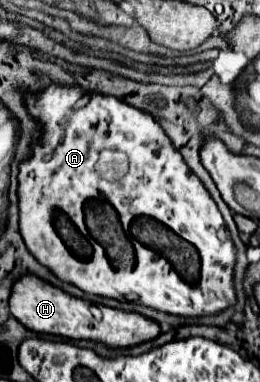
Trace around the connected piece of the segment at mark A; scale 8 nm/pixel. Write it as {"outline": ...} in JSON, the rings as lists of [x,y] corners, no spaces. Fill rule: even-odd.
{"outline":[[[75,86],[49,88],[45,96],[29,96],[27,100],[31,116],[43,126],[41,140],[31,146],[33,158],[19,166],[19,226],[29,252],[59,280],[77,286],[85,294],[115,298],[119,302],[135,302],[183,318],[213,316],[229,306],[235,306],[237,294],[233,270],[237,250],[231,234],[221,234],[221,230],[225,230],[225,220],[201,180],[189,170],[185,160],[181,160],[181,154],[173,148],[173,144],[165,140],[165,132],[157,128],[153,116],[145,116],[145,112],[129,108],[129,104],[113,100],[113,96],[91,96],[91,106],[75,108],[79,98],[81,90]],[[105,148],[115,148],[129,156],[129,170],[117,182],[107,182],[95,172],[99,152]],[[87,200],[109,202],[117,210],[125,232],[129,232],[129,226],[137,216],[155,218],[175,230],[175,234],[199,250],[199,282],[195,286],[183,282],[167,258],[157,256],[153,248],[143,246],[139,240],[133,240],[137,254],[135,268],[123,274],[115,272],[105,256],[105,250],[89,236],[85,226],[83,204]],[[55,212],[63,212],[91,242],[91,260],[77,258],[63,244],[53,226]]]}

